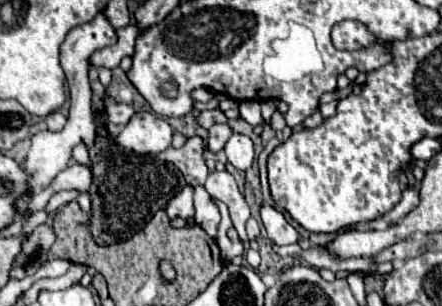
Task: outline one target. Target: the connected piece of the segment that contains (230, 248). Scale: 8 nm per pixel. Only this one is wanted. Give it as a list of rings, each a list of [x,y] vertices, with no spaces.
[[[211,197],[211,201],[219,207],[219,213],[221,213],[217,232],[217,244],[220,248],[221,257],[224,262],[230,262],[232,258],[243,255],[244,247],[241,242],[234,243],[227,237],[228,227],[233,225],[227,205],[223,205],[223,201],[215,201],[215,197]]]

